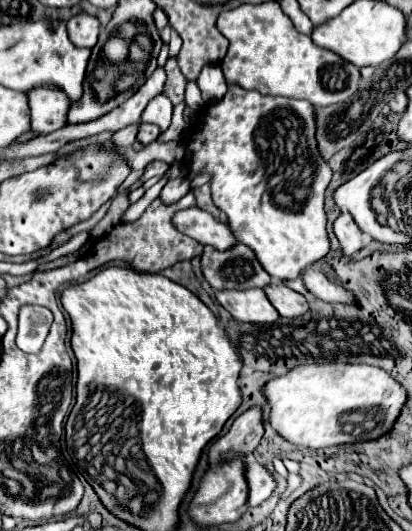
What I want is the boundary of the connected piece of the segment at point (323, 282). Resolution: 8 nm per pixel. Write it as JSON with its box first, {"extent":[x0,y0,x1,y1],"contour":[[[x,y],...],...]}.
{"extent":[303,266,357,304],"contour":[[[311,266],[309,270],[305,270],[303,274],[303,280],[309,288],[309,292],[319,298],[319,300],[325,300],[325,302],[335,302],[335,304],[355,304],[357,302],[357,296],[355,292],[347,290],[345,286],[329,280],[319,268]]]}

